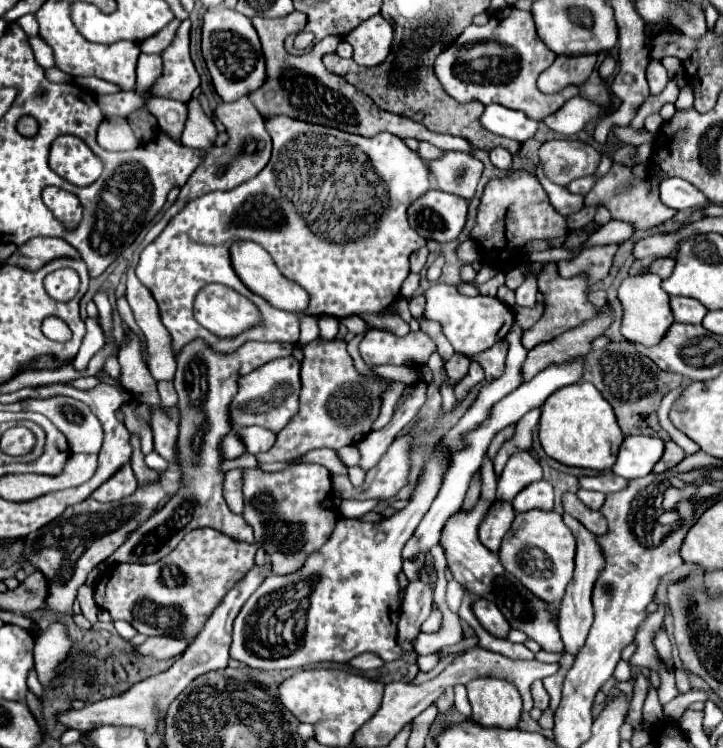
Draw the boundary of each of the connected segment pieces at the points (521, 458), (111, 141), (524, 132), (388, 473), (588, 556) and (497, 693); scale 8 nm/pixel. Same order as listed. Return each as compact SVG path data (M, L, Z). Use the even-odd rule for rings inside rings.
M518 451L512 455L504 467L504 473L498 479L498 491L496 499L498 501L512 501L524 485L532 485L542 479L542 467L540 463L528 453L528 451Z
M106 117L98 127L98 145L108 151L128 151L138 147L138 139L124 117Z
M494 103L494 105L488 105L486 111L482 113L482 125L496 135L524 143L536 135L540 123L526 117L526 113L500 107Z
M398 437L390 449L384 453L380 463L366 473L364 485L350 487L347 476L334 475L332 477L332 495L338 499L378 499L386 501L394 497L406 483L410 471L410 437Z
M564 513L564 523L574 533L576 543L578 543L578 551L576 551L576 571L574 571L574 577L572 577L568 589L566 589L564 599L562 599L558 631L562 635L566 653L576 655L584 647L588 631L590 631L590 625L592 625L592 589L594 589L596 577L600 577L600 573L604 571L604 553L600 553L600 545L596 545L596 535L590 533L578 519L574 519L572 515Z
M474 679L466 685L472 720L482 727L516 729L522 715L518 689L500 679Z

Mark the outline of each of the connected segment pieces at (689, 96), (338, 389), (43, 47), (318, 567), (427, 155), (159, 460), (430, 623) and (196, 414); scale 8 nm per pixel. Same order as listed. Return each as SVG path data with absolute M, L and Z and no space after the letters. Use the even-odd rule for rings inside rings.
M687 84L680 90L679 96L674 104L677 109L686 110L693 107L693 102L694 92L692 87Z
M332 339L308 343L304 347L302 361L300 411L276 435L276 443L272 445L272 449L256 455L258 461L292 461L320 447L340 449L346 445L356 445L372 431L372 423L380 415L380 389L384 389L382 381L368 381L366 377L360 377L360 373L356 373L344 341Z
M32 37L30 39L30 45L34 49L34 55L36 55L36 61L48 69L48 67L54 67L54 51L52 47L42 39L42 37Z
M514 321L505 340L508 343L508 357L506 357L506 371L496 381L484 385L472 403L472 407L462 415L462 419L448 429L440 441L434 445L430 457L424 461L420 469L420 477L416 487L412 489L410 501L404 509L396 511L390 517L384 517L378 523L364 523L360 519L346 519L342 517L336 523L336 529L332 531L332 537L328 543L324 543L316 553L312 553L306 563L296 571L288 575L274 575L270 573L262 585L250 595L250 599L244 603L242 611L238 613L234 621L234 635L232 635L232 659L246 663L254 669L302 669L302 667L314 667L320 663L348 663L360 653L372 651L380 655L384 661L408 661L416 663L418 655L412 653L400 653L400 647L396 645L396 621L400 619L400 603L398 603L398 573L402 571L402 547L416 531L416 525L422 521L424 513L428 513L434 497L440 491L442 475L450 463L450 455L456 451L466 449L464 437L478 429L488 417L496 401L506 397L508 393L516 391L524 379L522 379L522 363L527 357L527 350L521 343L522 328ZM376 535L384 535L382 541L376 541Z
M420 143L420 149L418 149L418 155L420 157L424 157L424 161L432 161L432 159L438 159L438 157L442 157L444 155L444 151L442 149L436 149L434 145L430 145L430 143Z
M155 451L146 455L145 458L146 465L153 470L163 471L167 469L168 462L164 460L160 455L158 455Z
M432 609L430 617L422 625L422 631L424 633L436 633L440 627L442 627L442 613L440 613L440 609Z
M196 339L188 343L178 355L178 369L174 375L174 387L178 393L178 415L180 415L180 431L176 439L178 451L178 469L180 469L180 487L178 491L166 501L162 509L158 509L148 521L144 521L128 541L108 557L108 563L156 563L166 557L182 537L198 527L212 527L216 531L224 531L226 535L254 543L252 527L244 521L244 515L232 513L222 495L224 471L222 467L222 453L220 441L234 429L230 421L230 403L236 395L236 379L252 373L260 365L290 357L296 349L302 349L302 343L258 343L248 341L232 355L214 353L204 341Z

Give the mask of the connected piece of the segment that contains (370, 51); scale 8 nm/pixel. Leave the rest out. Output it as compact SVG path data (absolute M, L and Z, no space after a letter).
M374 15L356 27L346 41L354 47L352 59L358 65L380 65L390 53L392 27L382 15Z

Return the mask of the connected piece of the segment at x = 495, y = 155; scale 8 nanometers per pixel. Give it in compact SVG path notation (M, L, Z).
M496 147L496 149L490 151L490 161L492 161L494 167L498 167L502 171L508 171L510 165L512 165L512 155L504 147Z

